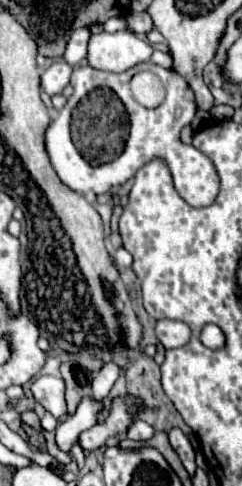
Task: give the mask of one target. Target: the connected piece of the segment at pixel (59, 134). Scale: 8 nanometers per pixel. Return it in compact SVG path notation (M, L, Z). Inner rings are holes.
M151 61L141 63L129 71L123 73L107 73L107 71L99 71L93 69L89 65L77 67L73 71L71 77L71 85L75 87L75 93L69 97L67 105L59 111L59 117L55 121L51 121L45 141L47 141L47 151L51 157L51 163L59 175L59 179L73 191L77 193L107 193L113 187L123 185L125 181L129 181L139 167L143 167L145 163L149 163L155 157L163 157L171 169L173 181L175 181L175 189L177 193L193 207L207 207L209 203L213 203L213 199L217 197L219 191L219 183L217 183L217 171L213 171L213 161L203 155L201 151L197 151L193 145L185 145L179 141L179 133L183 127L191 125L197 107L195 107L195 95L193 89L189 87L187 79L183 75L179 75L173 69L163 69ZM139 71L151 71L155 75L161 77L165 91L167 91L167 99L157 107L157 109L143 109L137 105L137 101L131 95L129 89L129 81L135 73Z

